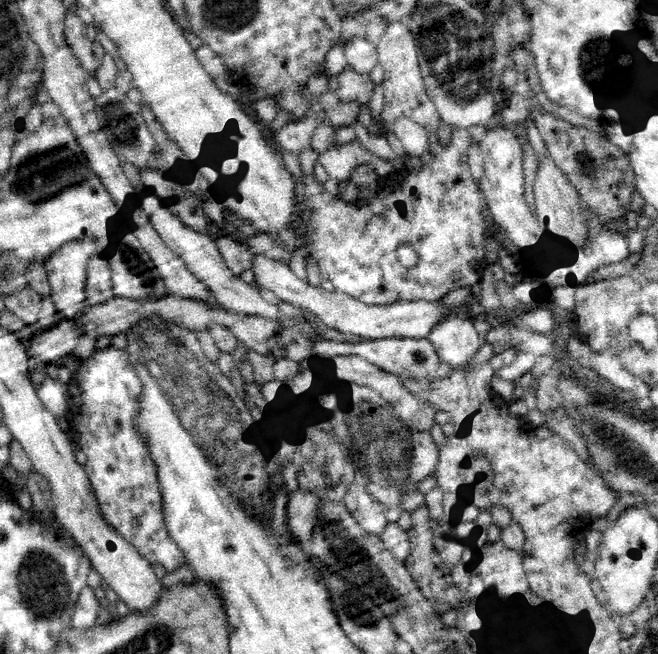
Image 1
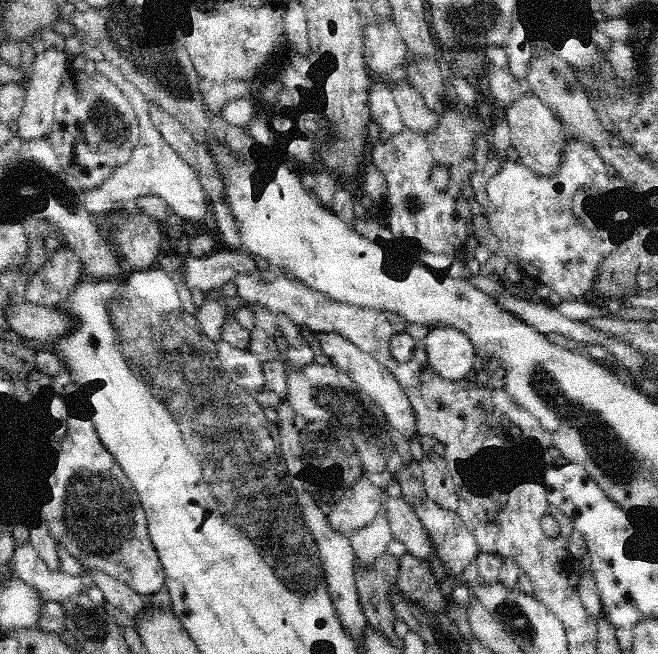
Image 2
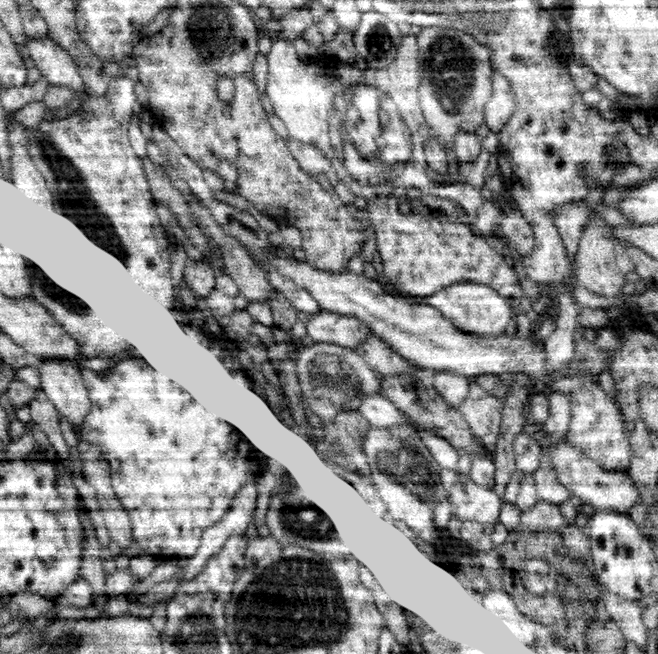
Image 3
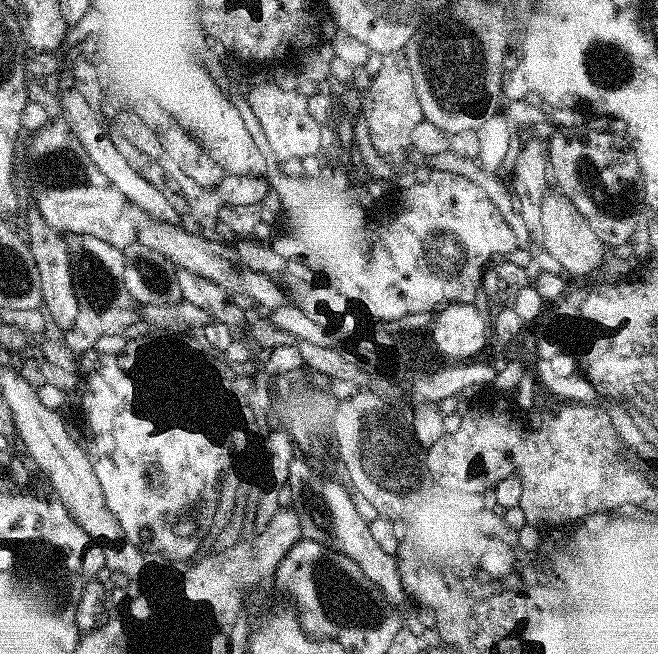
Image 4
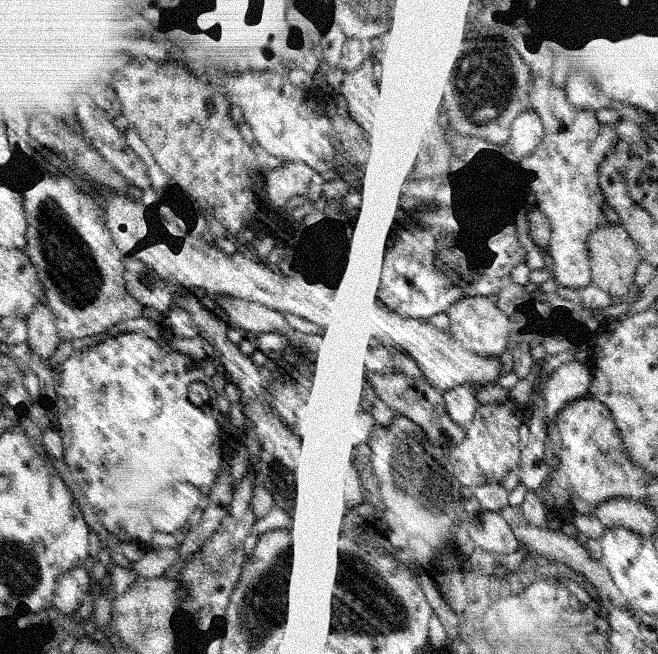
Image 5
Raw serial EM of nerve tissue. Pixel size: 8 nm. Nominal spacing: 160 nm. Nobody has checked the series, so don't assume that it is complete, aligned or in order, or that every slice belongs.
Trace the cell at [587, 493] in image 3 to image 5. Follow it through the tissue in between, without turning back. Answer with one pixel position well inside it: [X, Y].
[623, 512]

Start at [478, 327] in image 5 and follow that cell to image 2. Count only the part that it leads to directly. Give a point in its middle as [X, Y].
[451, 355]

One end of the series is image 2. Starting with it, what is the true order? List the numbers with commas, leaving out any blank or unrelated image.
2, 1, 4, 5, 3

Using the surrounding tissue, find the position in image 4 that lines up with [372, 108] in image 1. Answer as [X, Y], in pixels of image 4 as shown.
[372, 108]

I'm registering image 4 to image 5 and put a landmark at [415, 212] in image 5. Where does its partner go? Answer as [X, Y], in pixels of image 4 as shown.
[399, 209]

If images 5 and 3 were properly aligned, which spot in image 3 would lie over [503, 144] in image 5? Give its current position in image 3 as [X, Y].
[479, 129]

